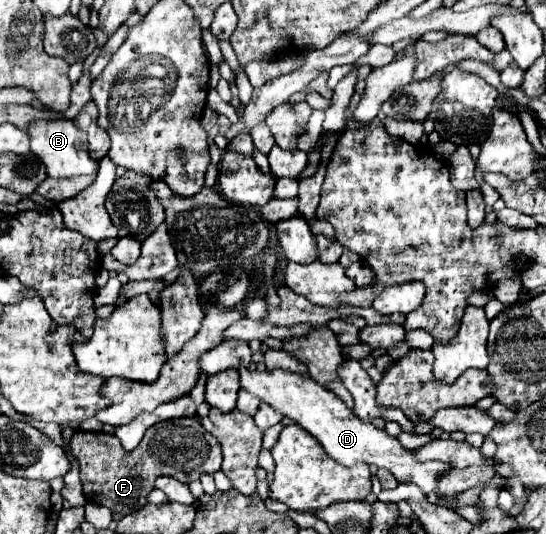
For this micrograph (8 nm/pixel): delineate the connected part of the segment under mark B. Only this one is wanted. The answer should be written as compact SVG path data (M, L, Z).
M35 119L27 125L31 151L45 163L49 177L71 177L71 173L97 173L97 163L87 153L87 135L71 119Z

